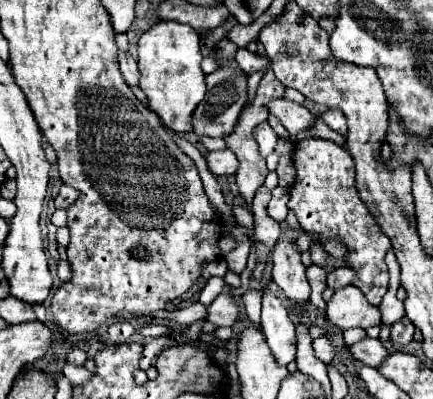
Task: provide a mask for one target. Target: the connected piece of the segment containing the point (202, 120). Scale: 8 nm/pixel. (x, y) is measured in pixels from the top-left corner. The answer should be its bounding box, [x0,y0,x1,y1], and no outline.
[195,68,247,138]

